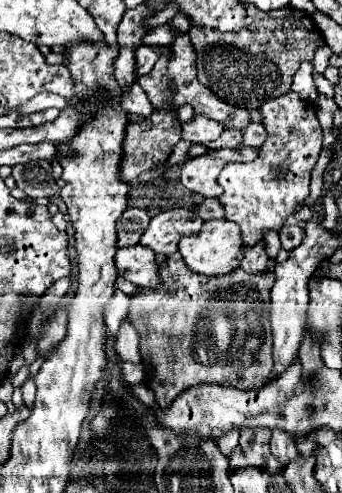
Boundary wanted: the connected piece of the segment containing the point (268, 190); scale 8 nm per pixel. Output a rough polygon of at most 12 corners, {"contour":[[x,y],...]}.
{"contour":[[261,105],[253,163],[219,175],[225,217],[247,247],[303,207],[323,149],[315,107]]}

